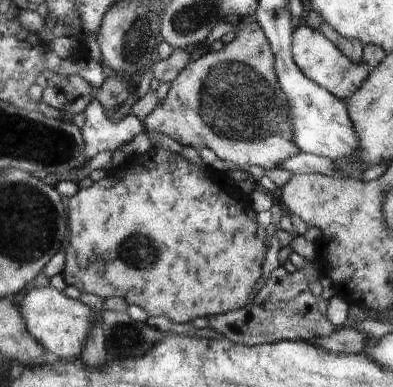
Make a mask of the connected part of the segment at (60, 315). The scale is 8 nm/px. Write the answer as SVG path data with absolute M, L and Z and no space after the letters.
M52 286L30 289L20 303L23 308L24 324L32 336L38 336L40 344L52 352L58 360L72 360L80 355L87 340L88 332L94 328L96 311L79 299L71 299Z

